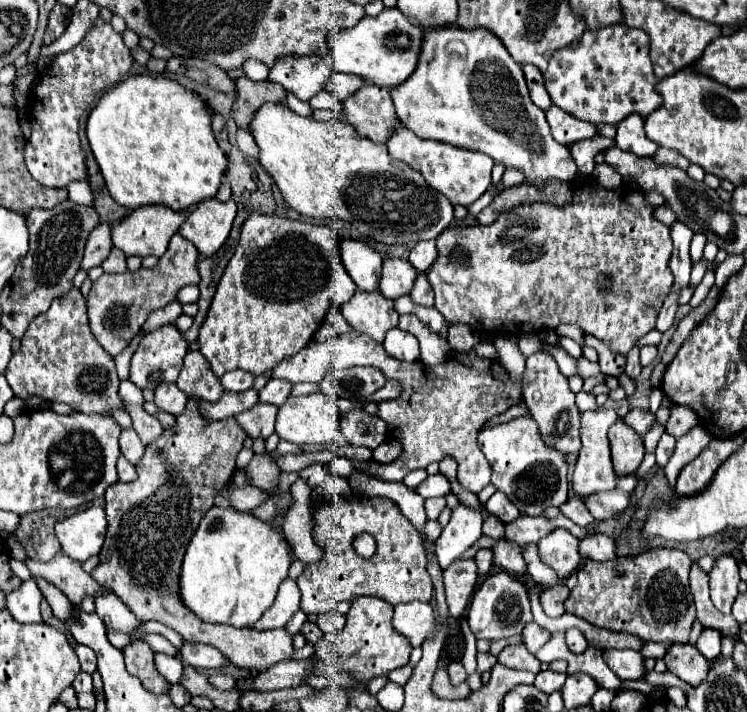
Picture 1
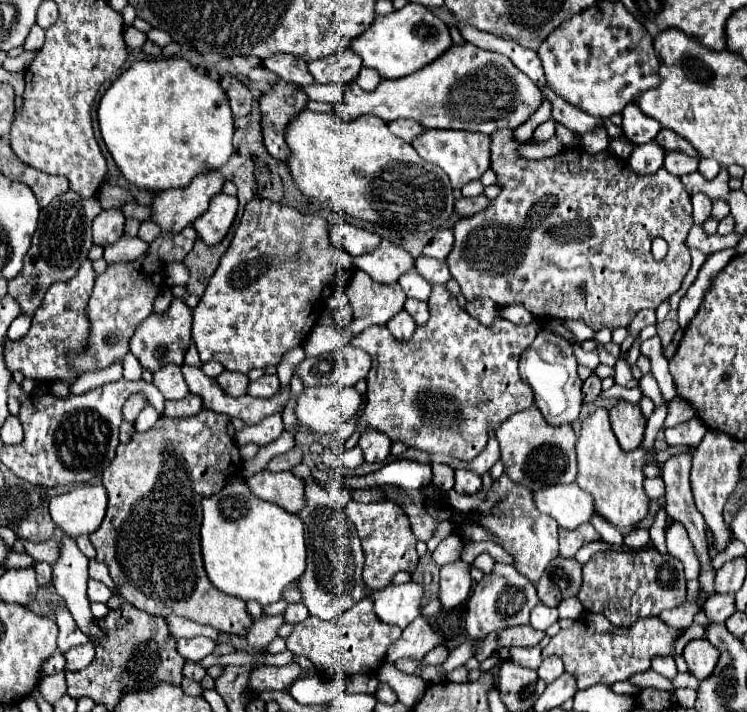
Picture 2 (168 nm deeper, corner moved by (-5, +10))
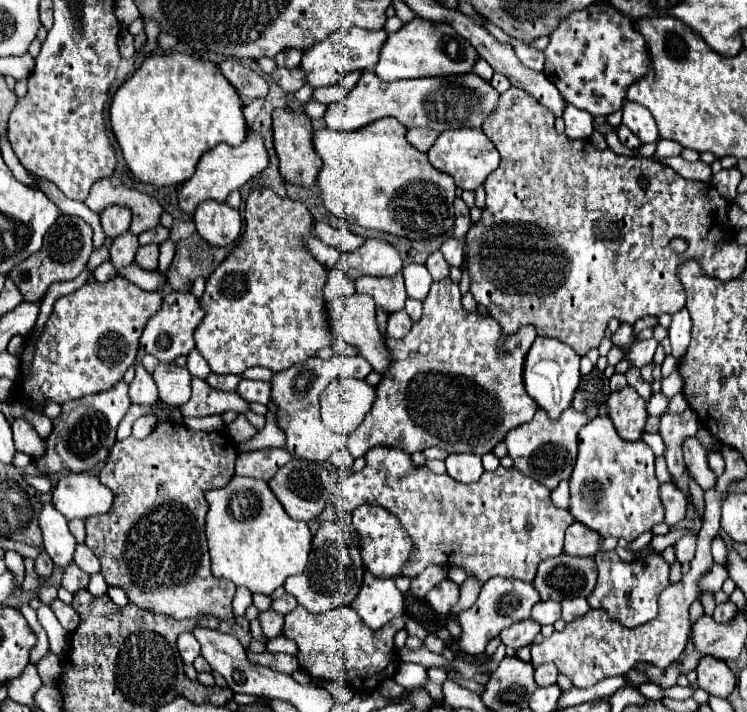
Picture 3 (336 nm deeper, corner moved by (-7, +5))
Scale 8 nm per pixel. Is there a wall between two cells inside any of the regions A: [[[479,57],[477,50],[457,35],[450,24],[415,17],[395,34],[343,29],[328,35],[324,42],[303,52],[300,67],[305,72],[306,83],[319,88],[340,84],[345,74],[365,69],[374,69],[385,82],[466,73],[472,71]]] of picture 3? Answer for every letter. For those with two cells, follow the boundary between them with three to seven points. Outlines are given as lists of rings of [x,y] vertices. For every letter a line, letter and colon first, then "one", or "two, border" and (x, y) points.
A: two, border (388, 34), (381, 42), (380, 48), (377, 51), (377, 60), (374, 68)

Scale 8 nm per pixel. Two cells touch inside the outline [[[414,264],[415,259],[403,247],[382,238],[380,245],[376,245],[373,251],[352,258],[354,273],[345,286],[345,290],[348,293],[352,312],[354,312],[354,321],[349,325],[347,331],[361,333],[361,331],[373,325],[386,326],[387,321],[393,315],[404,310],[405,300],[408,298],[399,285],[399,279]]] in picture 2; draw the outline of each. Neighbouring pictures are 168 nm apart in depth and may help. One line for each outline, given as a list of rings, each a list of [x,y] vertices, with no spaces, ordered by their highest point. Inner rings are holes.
[[[382,238],[373,251],[352,258],[354,270],[364,271],[373,281],[385,285],[398,283],[414,264],[415,259],[403,247]]]
[[[354,270],[352,276],[345,286],[354,312],[354,321],[347,331],[361,333],[373,325],[386,326],[393,315],[404,310],[408,298],[399,282],[391,285],[377,283],[367,273],[359,270]]]

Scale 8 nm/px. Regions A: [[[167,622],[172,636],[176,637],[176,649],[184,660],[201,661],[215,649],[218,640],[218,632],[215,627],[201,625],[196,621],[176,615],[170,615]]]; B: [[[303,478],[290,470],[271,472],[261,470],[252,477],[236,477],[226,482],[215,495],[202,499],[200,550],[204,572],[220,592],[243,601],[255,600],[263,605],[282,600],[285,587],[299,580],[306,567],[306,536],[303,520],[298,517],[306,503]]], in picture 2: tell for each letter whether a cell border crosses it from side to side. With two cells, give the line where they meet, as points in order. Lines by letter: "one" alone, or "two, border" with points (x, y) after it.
A: two, border (177, 640), (182, 637), (202, 635), (215, 642)
B: two, border (246, 478), (246, 485), (256, 496), (279, 504), (297, 514)

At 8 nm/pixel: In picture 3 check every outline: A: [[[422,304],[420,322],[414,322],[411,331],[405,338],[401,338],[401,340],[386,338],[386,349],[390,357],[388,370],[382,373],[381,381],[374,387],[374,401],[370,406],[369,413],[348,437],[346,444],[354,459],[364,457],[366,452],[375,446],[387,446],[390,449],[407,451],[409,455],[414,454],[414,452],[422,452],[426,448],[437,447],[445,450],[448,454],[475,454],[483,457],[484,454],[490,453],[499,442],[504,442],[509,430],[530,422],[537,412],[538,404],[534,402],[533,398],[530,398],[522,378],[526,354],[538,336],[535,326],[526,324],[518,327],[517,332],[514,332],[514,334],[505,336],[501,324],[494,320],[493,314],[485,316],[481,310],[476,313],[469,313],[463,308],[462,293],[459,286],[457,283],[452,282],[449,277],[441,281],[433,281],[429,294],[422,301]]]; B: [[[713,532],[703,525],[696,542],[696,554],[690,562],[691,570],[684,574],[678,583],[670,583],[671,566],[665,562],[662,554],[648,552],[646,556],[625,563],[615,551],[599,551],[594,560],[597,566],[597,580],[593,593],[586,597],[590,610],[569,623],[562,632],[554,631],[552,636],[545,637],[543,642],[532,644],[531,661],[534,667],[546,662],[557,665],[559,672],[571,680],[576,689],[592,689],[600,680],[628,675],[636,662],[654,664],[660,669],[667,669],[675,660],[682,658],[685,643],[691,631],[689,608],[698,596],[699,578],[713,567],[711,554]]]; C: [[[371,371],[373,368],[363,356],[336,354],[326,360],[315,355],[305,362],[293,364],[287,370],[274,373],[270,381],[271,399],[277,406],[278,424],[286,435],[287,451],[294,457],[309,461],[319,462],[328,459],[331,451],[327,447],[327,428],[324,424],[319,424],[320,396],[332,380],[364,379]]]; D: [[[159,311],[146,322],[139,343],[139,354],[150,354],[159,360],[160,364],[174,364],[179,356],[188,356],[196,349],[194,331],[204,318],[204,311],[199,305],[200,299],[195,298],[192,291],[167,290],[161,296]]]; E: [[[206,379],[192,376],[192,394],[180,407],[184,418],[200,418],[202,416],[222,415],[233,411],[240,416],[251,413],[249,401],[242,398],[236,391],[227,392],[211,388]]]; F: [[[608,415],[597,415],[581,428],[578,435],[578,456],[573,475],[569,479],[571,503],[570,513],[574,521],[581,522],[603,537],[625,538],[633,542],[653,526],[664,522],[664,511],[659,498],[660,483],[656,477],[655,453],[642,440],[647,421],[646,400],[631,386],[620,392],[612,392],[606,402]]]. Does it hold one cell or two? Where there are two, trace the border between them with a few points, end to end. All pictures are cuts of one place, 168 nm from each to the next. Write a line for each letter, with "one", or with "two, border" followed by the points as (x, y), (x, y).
A: one
B: two, border (670, 583), (659, 594), (656, 615), (634, 627), (623, 625), (601, 608), (590, 609)
C: one
D: one
E: one
F: two, border (608, 415), (616, 433), (623, 440), (641, 440)

